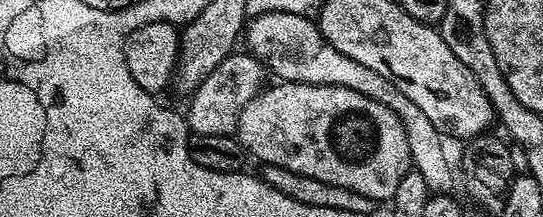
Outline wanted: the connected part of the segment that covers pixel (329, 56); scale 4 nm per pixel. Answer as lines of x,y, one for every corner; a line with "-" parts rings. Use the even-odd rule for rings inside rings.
315,20
308,24
308,80
306,80
306,84
346,87
350,91
358,91
362,95
390,107
398,115
400,122
404,124
412,156
411,164
416,171
421,173
429,190
433,194
451,194
456,181
458,185
458,173
454,168
454,161
448,158
448,153
444,150
443,139
445,140
445,138
442,136
441,130
437,129
434,123
426,121
422,111
418,111
418,107
414,107
414,103
410,103
410,99
406,99
406,95
402,95
402,91
398,91
394,87
394,83
382,79
382,75
378,75
370,67
364,67
362,63
347,57
330,42
325,41
-
452,165
454,170
452,170

